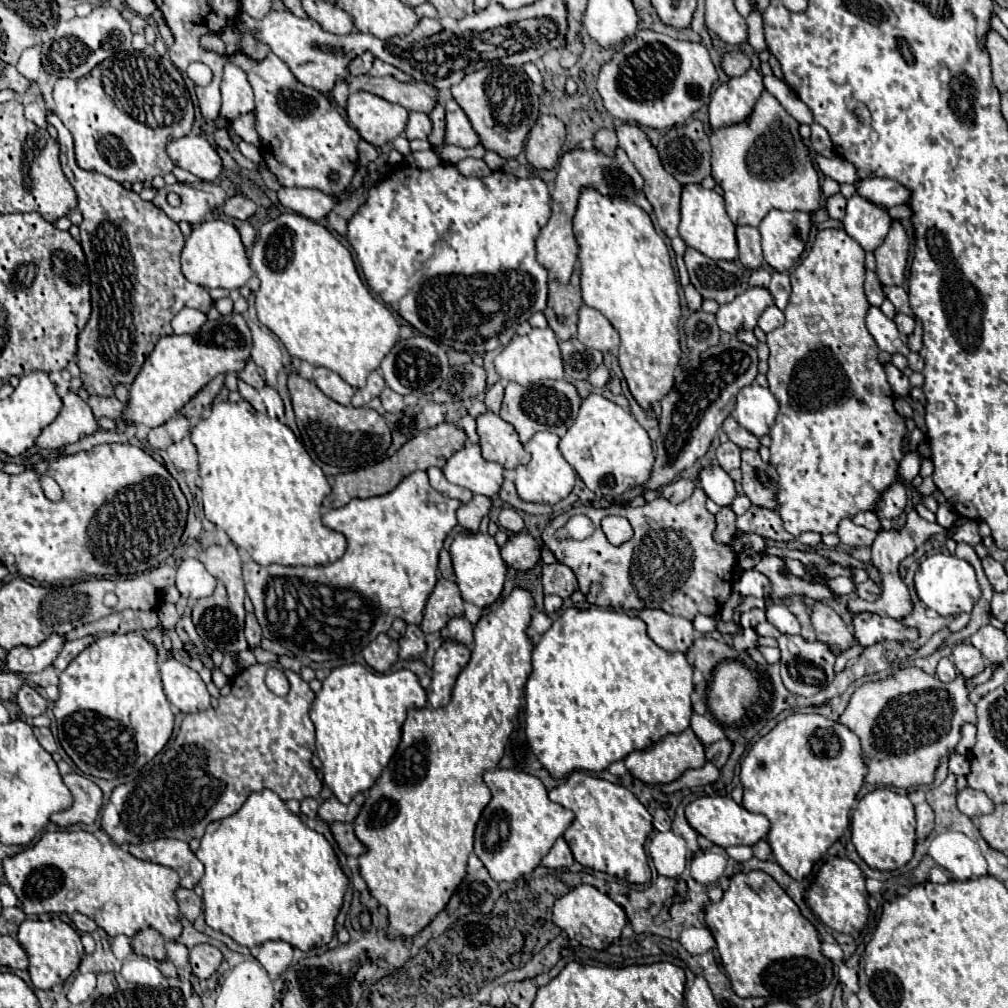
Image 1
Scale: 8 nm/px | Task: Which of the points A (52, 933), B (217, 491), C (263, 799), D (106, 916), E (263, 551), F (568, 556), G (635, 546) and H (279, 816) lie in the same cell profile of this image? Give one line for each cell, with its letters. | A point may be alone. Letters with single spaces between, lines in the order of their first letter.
A
B E
C H
D
F G

